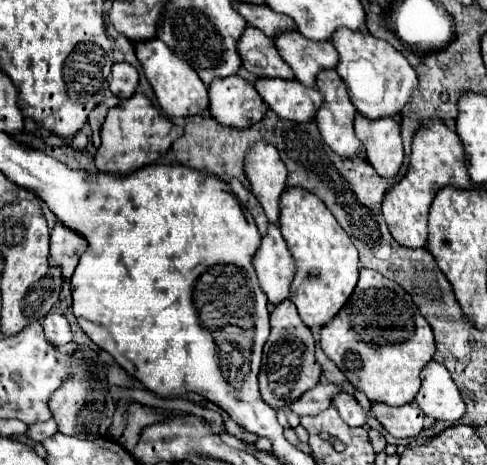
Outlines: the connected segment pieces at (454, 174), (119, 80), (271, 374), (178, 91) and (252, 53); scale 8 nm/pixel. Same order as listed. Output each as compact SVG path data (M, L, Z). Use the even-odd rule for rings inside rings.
M426 120L414 134L410 166L406 176L394 184L382 202L382 214L390 228L390 234L400 246L406 248L424 248L428 240L428 208L434 200L434 194L442 186L470 186L470 176L466 172L466 158L462 142L454 130L450 130L440 120Z
M128 62L122 64L114 64L112 66L112 76L110 76L110 92L120 98L126 100L128 96L132 96L136 92L138 86L138 72L134 66L130 66Z
M290 300L278 304L270 314L270 338L264 346L260 368L260 394L272 408L284 408L296 402L304 392L312 390L322 376L322 366L314 358L314 338L310 328L300 320L296 306Z
M160 38L136 42L134 50L136 50L136 58L142 64L150 86L154 88L154 94L158 98L160 108L168 116L192 116L196 112L206 112L208 110L208 88L206 88L206 84Z
M248 26L244 30L244 34L240 36L236 50L242 58L242 66L256 74L258 78L268 76L268 78L288 78L292 80L292 70L288 68L288 64L282 60L282 56L278 54L274 40L264 36L264 32Z

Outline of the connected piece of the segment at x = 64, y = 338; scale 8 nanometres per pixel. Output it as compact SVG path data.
M48 314L42 320L44 326L44 334L48 338L48 342L52 342L54 346L64 346L72 340L72 332L70 332L70 324L62 314Z

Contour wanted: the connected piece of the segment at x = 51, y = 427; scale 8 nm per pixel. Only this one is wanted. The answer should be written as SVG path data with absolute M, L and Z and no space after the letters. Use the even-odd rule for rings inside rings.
M50 418L50 420L46 420L46 422L36 422L36 424L28 426L26 436L28 436L30 440L34 440L34 442L42 442L44 438L52 436L56 430L58 430L58 428L56 428L56 422Z

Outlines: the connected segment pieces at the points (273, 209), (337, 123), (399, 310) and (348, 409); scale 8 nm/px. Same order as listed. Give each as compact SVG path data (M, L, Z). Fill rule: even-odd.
M254 142L244 158L244 172L268 220L276 224L280 194L286 190L286 166L278 150L268 142Z
M322 70L318 76L316 76L316 88L322 92L324 96L324 102L320 106L320 110L316 112L316 122L318 122L318 130L324 138L324 142L340 156L358 156L362 152L362 142L356 138L354 134L354 114L356 114L356 108L354 104L350 102L350 96L348 96L348 90L346 90L346 84L344 80L338 76L336 70Z
M368 268L360 270L360 280L342 310L322 326L320 346L324 354L344 372L344 376L354 386L362 388L372 402L384 402L388 406L404 406L414 400L416 392L420 390L420 370L432 360L436 350L432 328L412 302L410 294L400 284Z
M340 392L340 396L336 396L336 400L334 400L332 404L338 408L342 420L348 422L350 426L364 426L364 424L366 424L368 416L366 416L366 412L360 408L360 404L356 402L356 398L354 398L352 394Z

